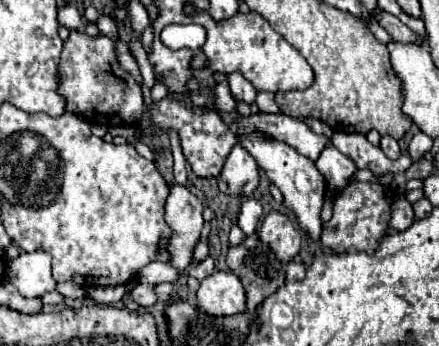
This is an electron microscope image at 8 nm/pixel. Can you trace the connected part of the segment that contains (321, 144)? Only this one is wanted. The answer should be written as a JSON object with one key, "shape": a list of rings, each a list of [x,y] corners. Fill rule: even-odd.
{"shape":[[[250,115],[250,117],[240,117],[240,133],[248,129],[248,125],[256,125],[256,129],[264,129],[270,137],[276,137],[278,141],[284,141],[292,145],[298,153],[304,157],[316,161],[320,153],[326,149],[330,139],[326,135],[314,133],[302,119],[294,119],[288,115]]]}

